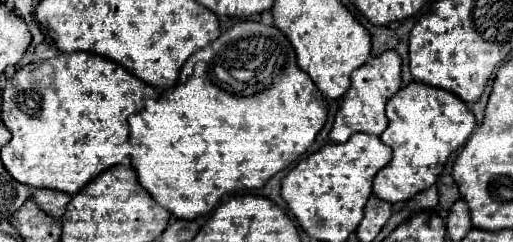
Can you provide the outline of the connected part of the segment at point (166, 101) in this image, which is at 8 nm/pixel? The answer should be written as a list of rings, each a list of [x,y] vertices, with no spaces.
[[[240,21],[234,27],[230,27],[226,33],[222,33],[216,41],[212,41],[208,47],[198,49],[182,67],[178,83],[166,91],[160,93],[160,97],[154,103],[146,103],[142,111],[130,113],[126,117],[128,123],[128,143],[130,143],[130,153],[126,161],[131,161],[131,166],[136,171],[136,177],[140,185],[172,215],[178,219],[196,219],[200,215],[210,213],[222,199],[226,199],[230,193],[236,193],[238,189],[258,189],[262,187],[272,175],[282,171],[284,167],[292,165],[312,143],[318,131],[326,123],[326,103],[324,95],[318,91],[314,81],[310,79],[308,73],[304,73],[296,65],[296,53],[292,43],[286,39],[286,35],[276,29],[274,25],[264,25],[258,21]]]

